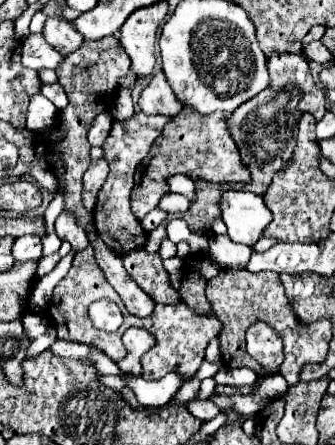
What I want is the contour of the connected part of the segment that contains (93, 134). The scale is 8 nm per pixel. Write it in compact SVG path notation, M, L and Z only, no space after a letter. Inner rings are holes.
M102 111L102 115L96 115L90 131L88 131L88 141L90 145L94 147L102 147L106 137L110 135L110 129L112 129L112 117L108 111Z

